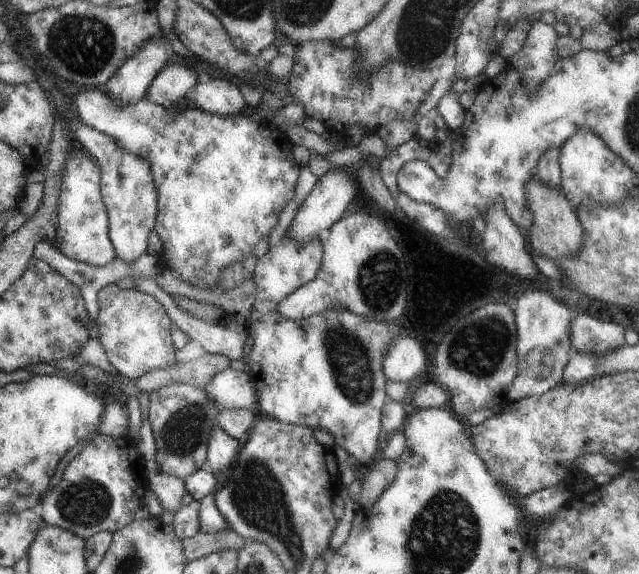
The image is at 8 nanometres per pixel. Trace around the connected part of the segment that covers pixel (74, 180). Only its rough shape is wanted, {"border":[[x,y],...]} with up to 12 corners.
{"border":[[74,144],[54,245],[103,266],[117,257],[101,171]]}

